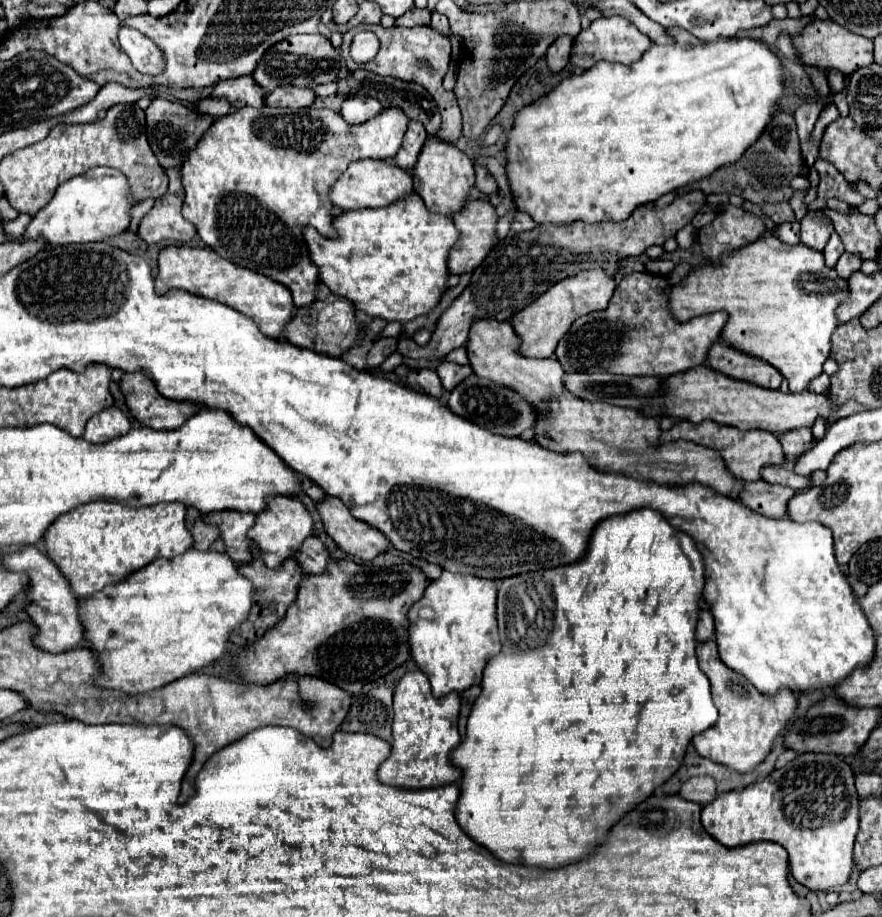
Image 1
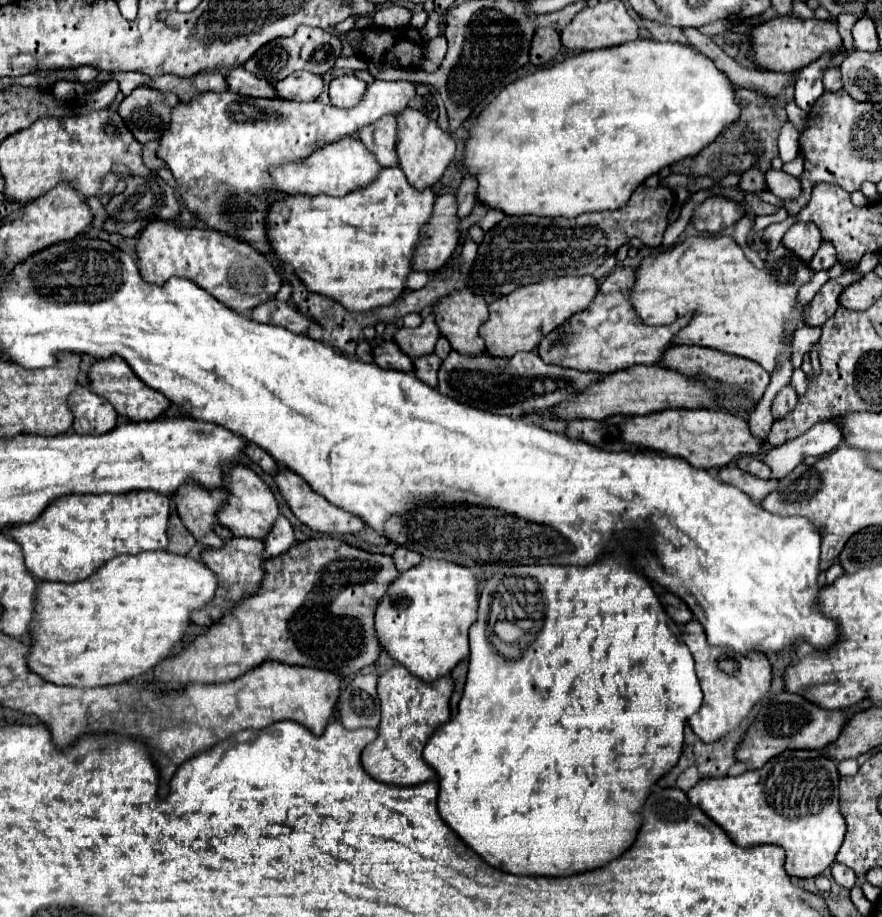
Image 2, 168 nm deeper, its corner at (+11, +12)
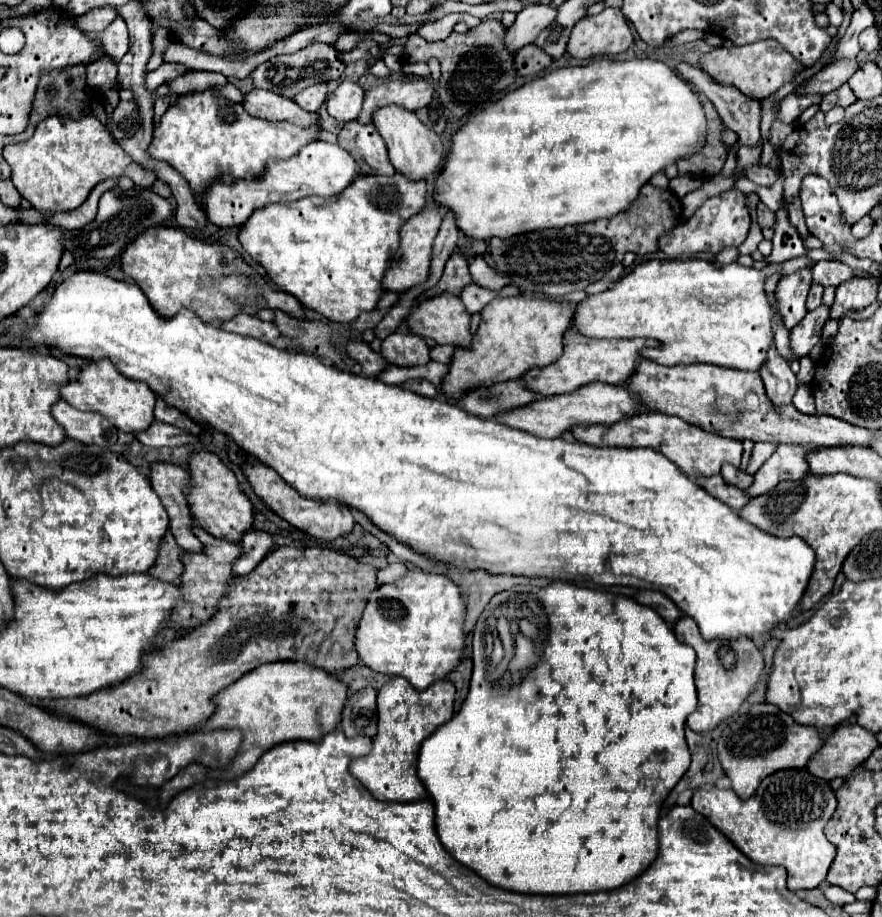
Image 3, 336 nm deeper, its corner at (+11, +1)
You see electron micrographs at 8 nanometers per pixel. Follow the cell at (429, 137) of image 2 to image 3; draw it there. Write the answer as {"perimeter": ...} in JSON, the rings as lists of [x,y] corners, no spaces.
{"perimeter":[[[388,105],[384,109],[378,109],[372,119],[374,119],[372,123],[386,141],[390,161],[398,173],[402,173],[410,181],[422,181],[438,171],[438,167],[442,165],[444,145],[440,137],[432,129],[428,129],[412,111],[406,111],[404,107],[398,105]]]}

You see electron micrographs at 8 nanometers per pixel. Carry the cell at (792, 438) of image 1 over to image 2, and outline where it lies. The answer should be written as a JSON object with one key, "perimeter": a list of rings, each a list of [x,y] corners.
{"perimeter":[[[792,384],[784,386],[784,388],[776,394],[776,398],[774,398],[774,402],[772,402],[772,416],[774,416],[776,420],[784,418],[788,412],[794,410],[796,402],[798,402],[798,394],[796,394],[794,386],[792,386]]]}

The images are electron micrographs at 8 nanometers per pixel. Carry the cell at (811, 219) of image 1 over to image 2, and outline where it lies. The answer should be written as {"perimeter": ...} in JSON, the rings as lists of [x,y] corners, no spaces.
{"perimeter":[[[796,222],[784,234],[782,244],[788,246],[788,250],[792,250],[798,258],[804,258],[804,262],[810,262],[822,244],[822,236],[812,222]]]}

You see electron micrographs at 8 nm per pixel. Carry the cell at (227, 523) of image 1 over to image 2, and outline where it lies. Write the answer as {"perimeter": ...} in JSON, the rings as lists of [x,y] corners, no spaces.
{"perimeter":[[[180,486],[180,494],[172,496],[176,512],[184,522],[186,530],[202,546],[220,548],[222,540],[212,530],[216,522],[216,510],[226,502],[224,490],[204,490],[204,486]]]}

